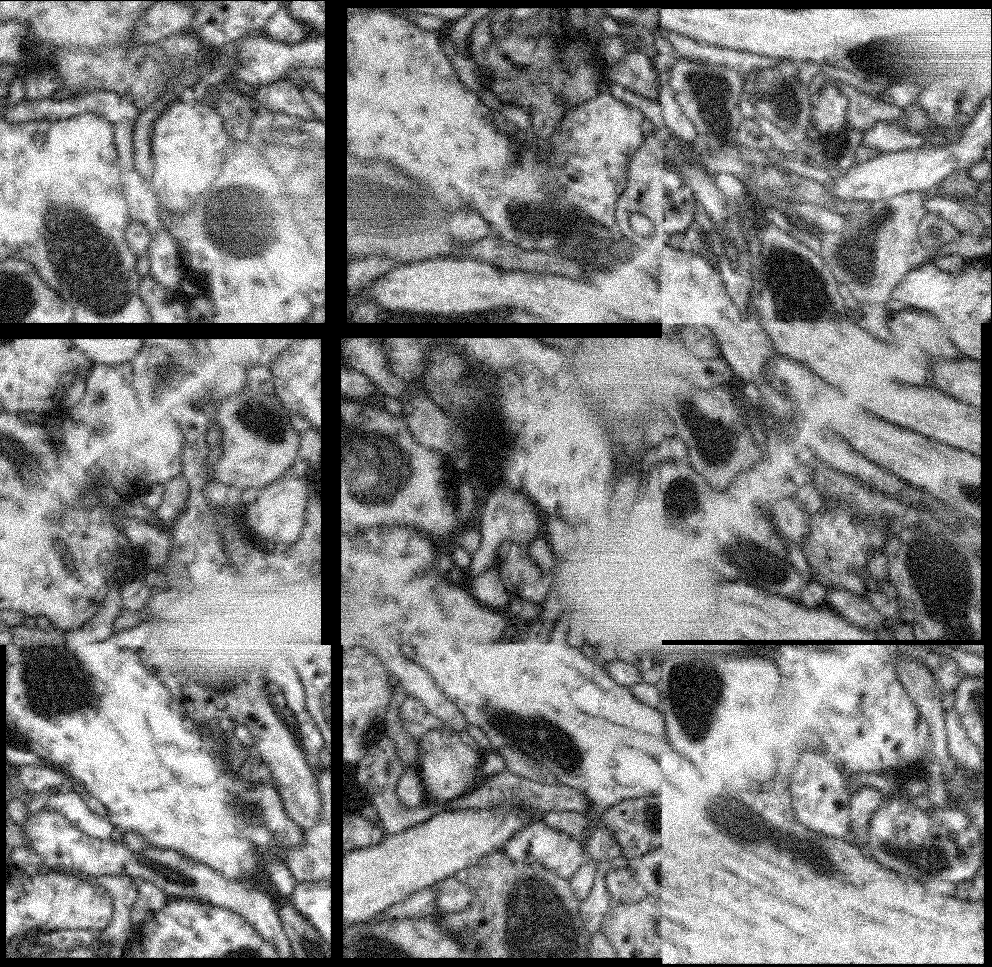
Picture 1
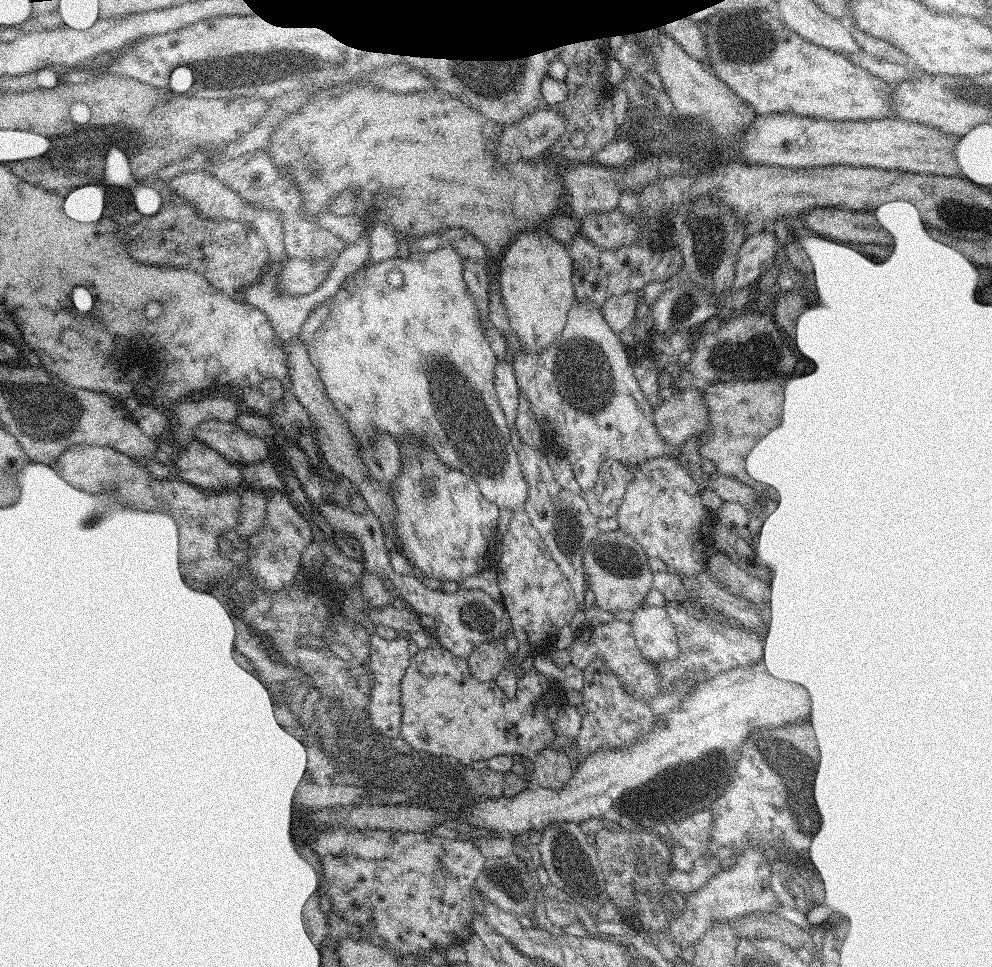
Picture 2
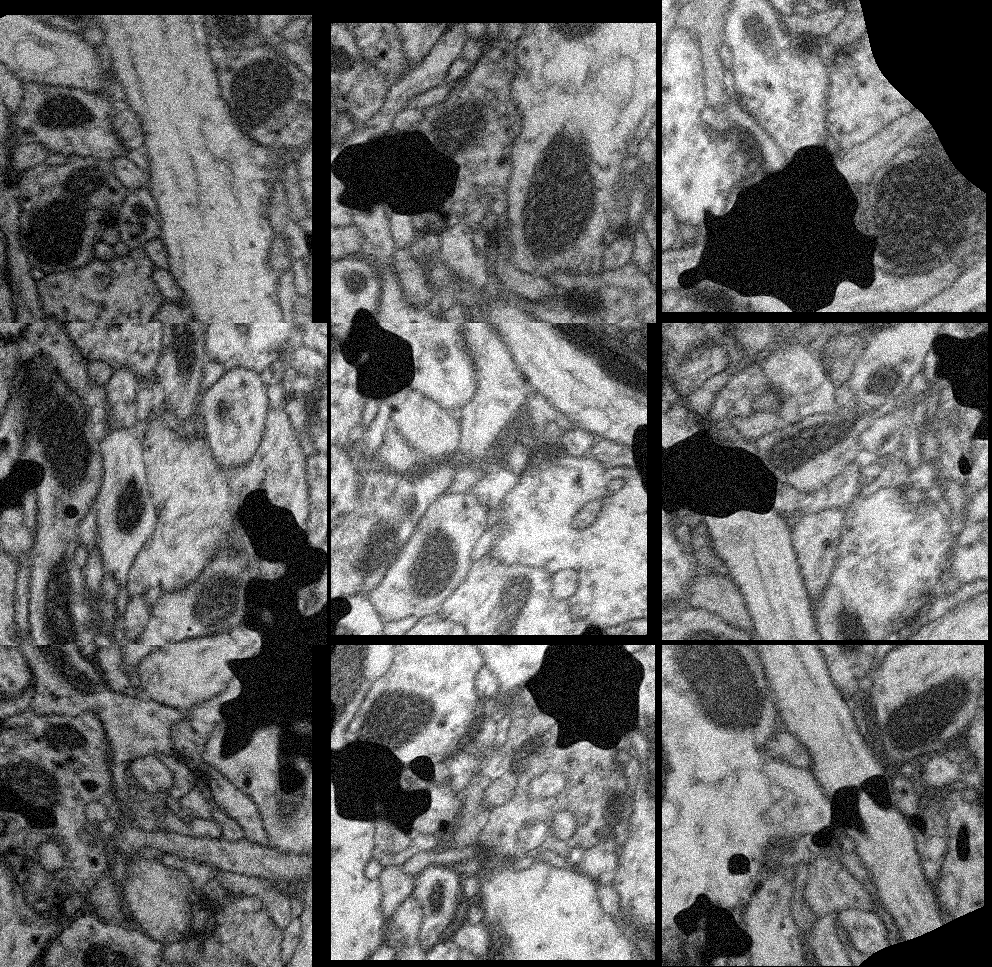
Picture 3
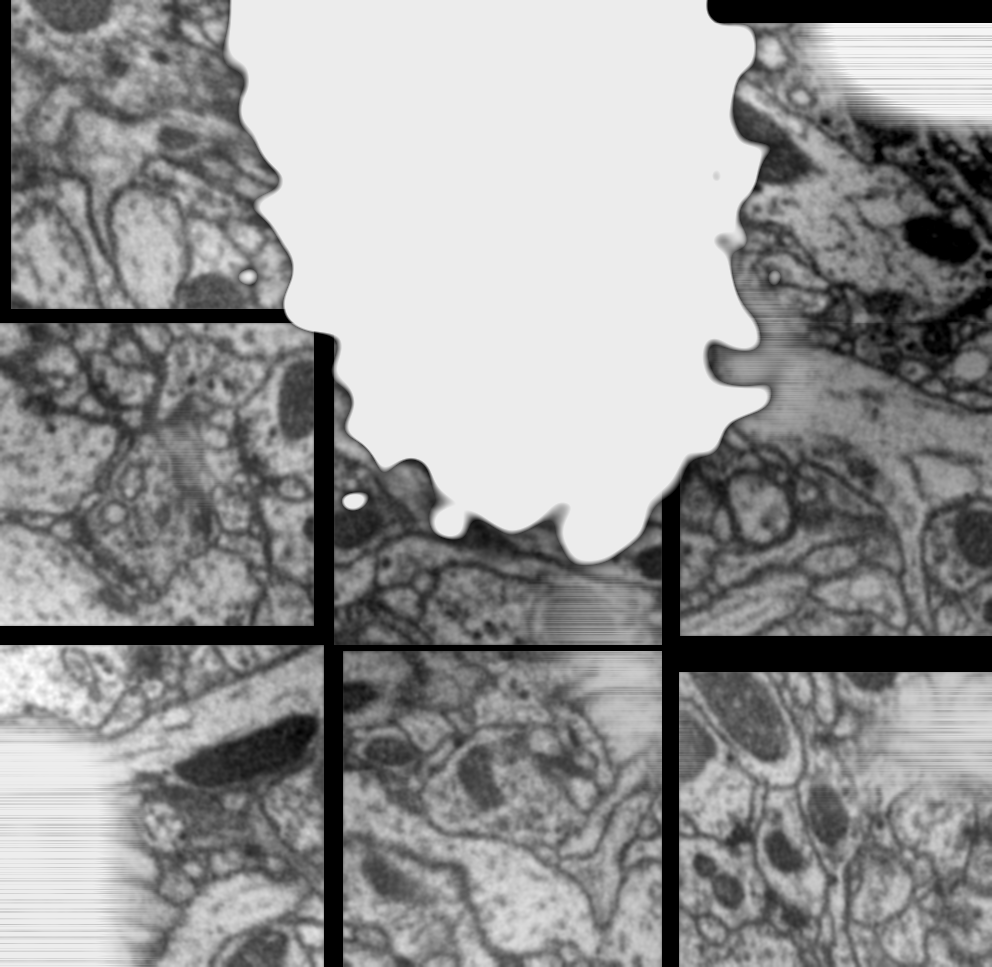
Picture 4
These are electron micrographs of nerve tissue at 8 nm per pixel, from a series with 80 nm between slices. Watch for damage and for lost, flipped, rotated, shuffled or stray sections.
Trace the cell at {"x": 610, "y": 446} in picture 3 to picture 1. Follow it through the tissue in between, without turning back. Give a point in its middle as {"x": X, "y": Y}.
{"x": 100, "y": 628}

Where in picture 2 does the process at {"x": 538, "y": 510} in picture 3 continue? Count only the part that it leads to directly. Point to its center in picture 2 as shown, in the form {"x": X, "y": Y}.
{"x": 446, "y": 711}

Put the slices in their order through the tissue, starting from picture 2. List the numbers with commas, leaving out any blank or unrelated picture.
2, 1, 4, 3

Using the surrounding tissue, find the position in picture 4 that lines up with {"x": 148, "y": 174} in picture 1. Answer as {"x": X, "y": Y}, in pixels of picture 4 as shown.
{"x": 115, "y": 273}

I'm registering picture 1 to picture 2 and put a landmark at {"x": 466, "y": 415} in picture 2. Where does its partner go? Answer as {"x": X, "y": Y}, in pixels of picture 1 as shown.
{"x": 83, "y": 258}

